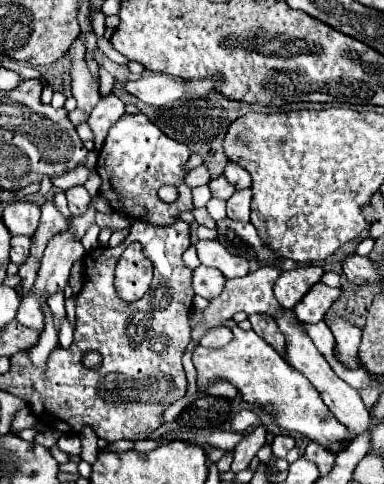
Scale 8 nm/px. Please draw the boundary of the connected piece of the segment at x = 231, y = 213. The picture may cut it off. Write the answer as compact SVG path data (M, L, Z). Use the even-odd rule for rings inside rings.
M239 190L227 200L227 216L231 220L239 222L249 222L251 214L251 190Z

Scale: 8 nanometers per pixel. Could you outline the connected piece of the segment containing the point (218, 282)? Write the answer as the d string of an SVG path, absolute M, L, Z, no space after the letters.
M203 264L193 270L193 290L195 290L195 294L199 294L207 300L221 294L221 290L225 286L225 280L227 278L223 278L223 274L219 270L207 268Z

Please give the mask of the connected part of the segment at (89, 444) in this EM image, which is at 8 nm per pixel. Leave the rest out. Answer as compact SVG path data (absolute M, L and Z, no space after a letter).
M85 426L80 434L81 438L81 445L82 445L82 450L80 457L82 460L85 460L89 464L93 464L99 453L99 448L97 445L98 437L93 431L93 429L89 426Z

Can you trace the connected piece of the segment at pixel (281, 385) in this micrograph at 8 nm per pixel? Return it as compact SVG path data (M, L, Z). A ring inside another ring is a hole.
M237 324L231 330L233 340L227 346L219 350L197 346L193 350L199 390L203 390L213 378L227 378L237 386L247 402L261 404L265 410L273 412L277 424L287 432L303 432L323 448L331 448L331 444L351 444L355 440L355 434L345 424L341 424L335 414L331 414L313 384L299 370L289 366L275 352L275 348L271 348L253 330L241 330Z

